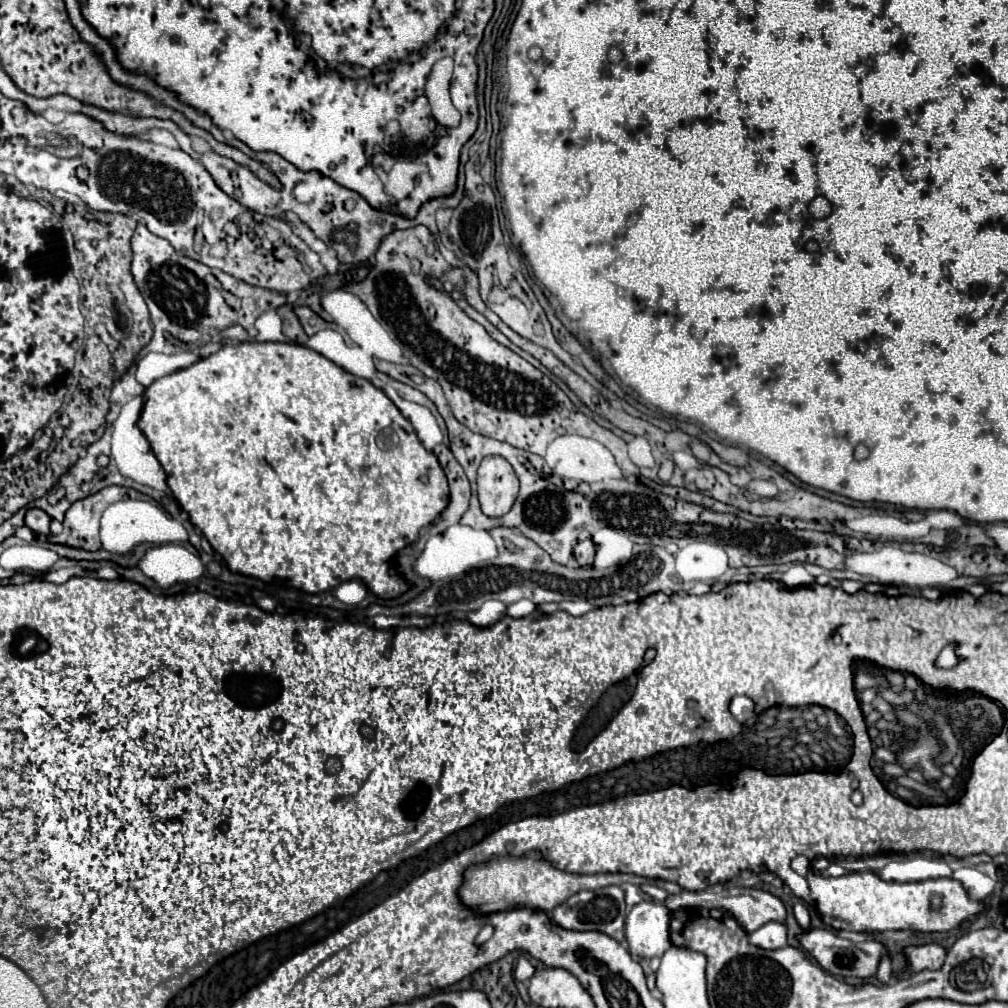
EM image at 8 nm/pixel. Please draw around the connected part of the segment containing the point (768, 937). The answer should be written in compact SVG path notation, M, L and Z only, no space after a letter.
M768 922L764 926L760 926L756 932L750 934L750 944L766 948L766 950L776 950L776 948L784 948L786 946L786 938L788 936L788 928L782 922Z

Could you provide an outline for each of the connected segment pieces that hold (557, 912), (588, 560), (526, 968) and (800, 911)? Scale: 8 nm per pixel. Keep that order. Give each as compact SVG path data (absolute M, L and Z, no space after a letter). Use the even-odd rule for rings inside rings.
M606 886L592 892L590 890L576 892L566 902L558 904L558 908L552 910L552 922L564 930L602 932L618 942L624 940L624 918L626 918L626 904L624 904L624 890L620 886Z
M586 538L586 540L580 540L578 544L576 544L576 548L574 548L574 556L576 556L576 560L584 566L584 564L592 564L592 560L594 560L594 542L590 540L590 538Z
M520 954L520 958L518 958L518 966L516 966L516 980L526 982L526 980L532 978L534 972L536 972L536 968L526 960L524 954Z
M798 902L794 906L794 914L796 914L796 920L800 922L802 930L810 930L810 914L808 914L808 908L802 902Z

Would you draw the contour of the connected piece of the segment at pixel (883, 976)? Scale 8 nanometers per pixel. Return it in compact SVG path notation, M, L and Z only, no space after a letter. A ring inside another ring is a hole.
M884 954L884 956L880 958L876 976L878 976L878 980L880 980L882 984L888 984L888 982L890 982L890 976L892 976L892 964L890 964L890 956L888 956L888 954Z

